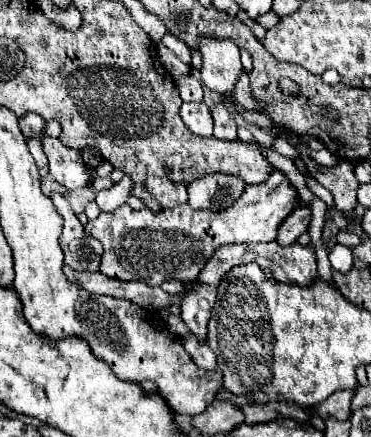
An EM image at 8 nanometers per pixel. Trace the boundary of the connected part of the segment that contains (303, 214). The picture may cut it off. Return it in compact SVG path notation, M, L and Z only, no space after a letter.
M301 207L295 209L291 213L291 217L287 217L287 221L283 221L281 229L279 229L279 237L277 243L279 245L291 245L299 239L299 235L303 235L307 231L311 223L311 209L309 207Z

